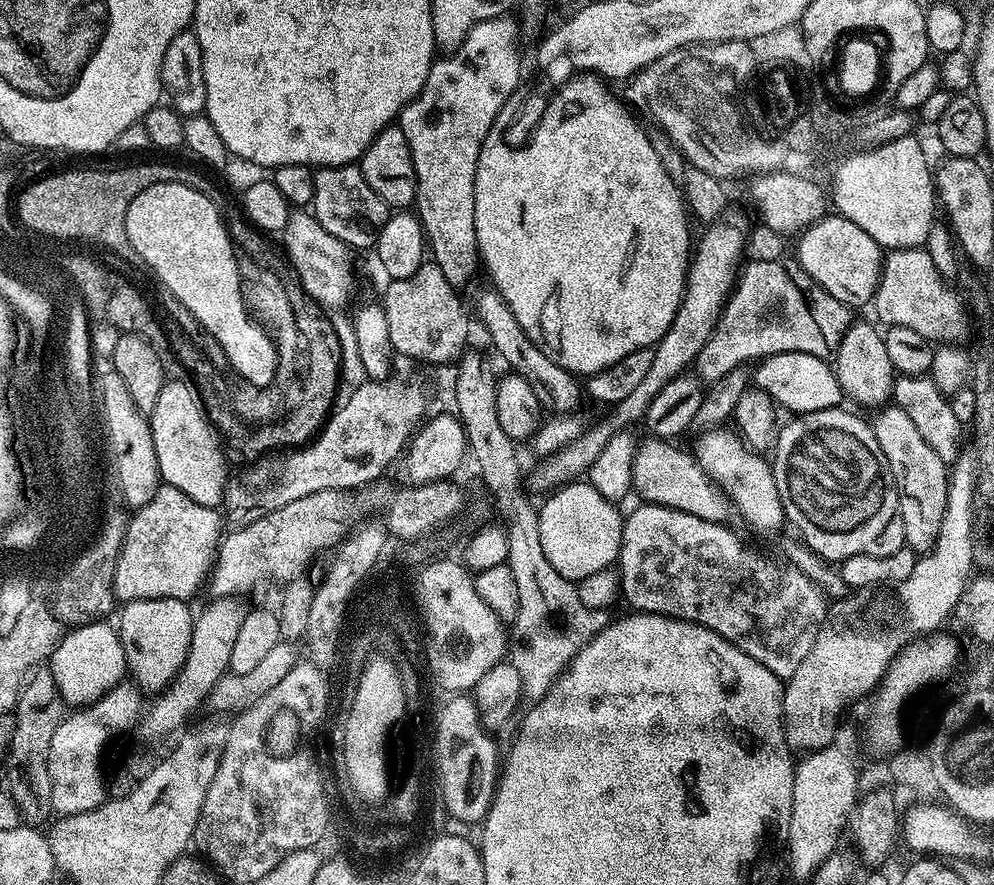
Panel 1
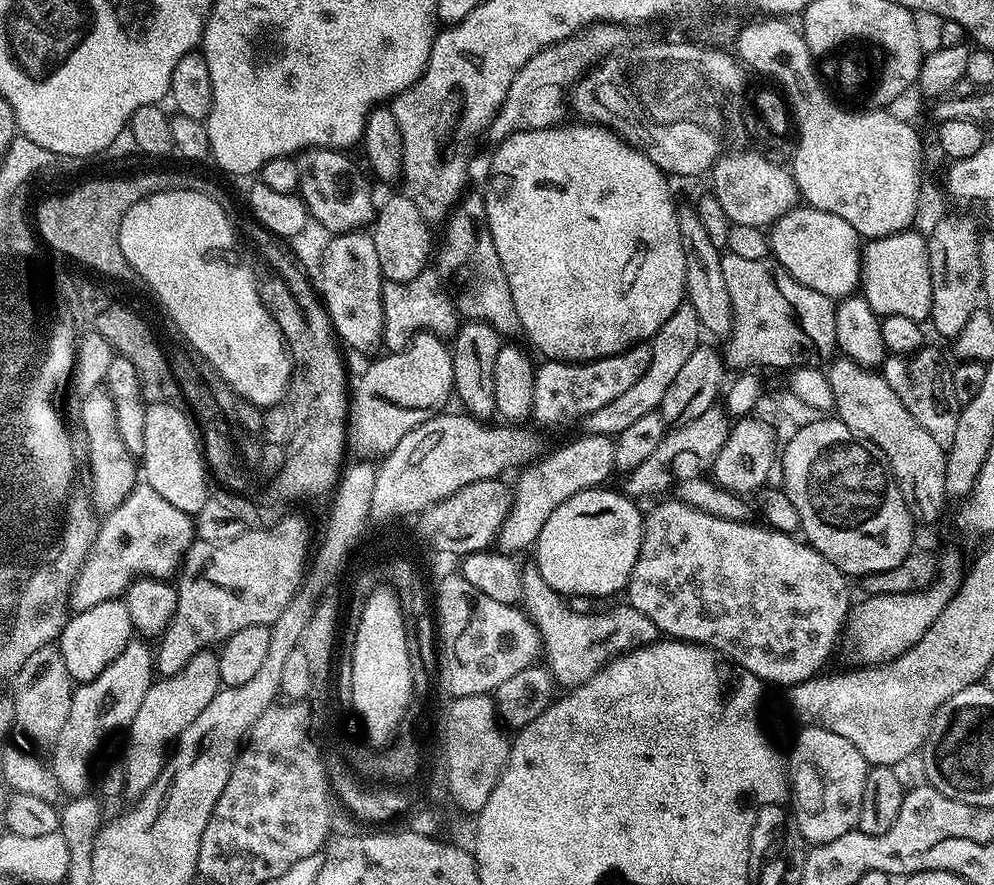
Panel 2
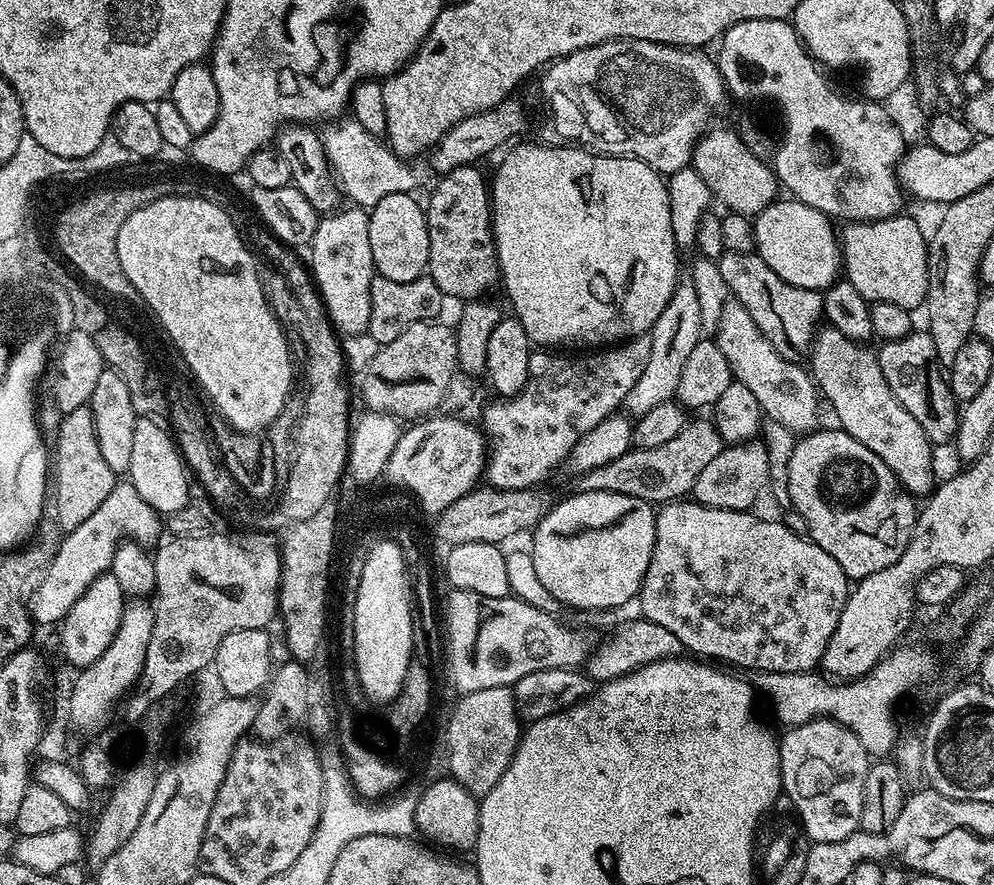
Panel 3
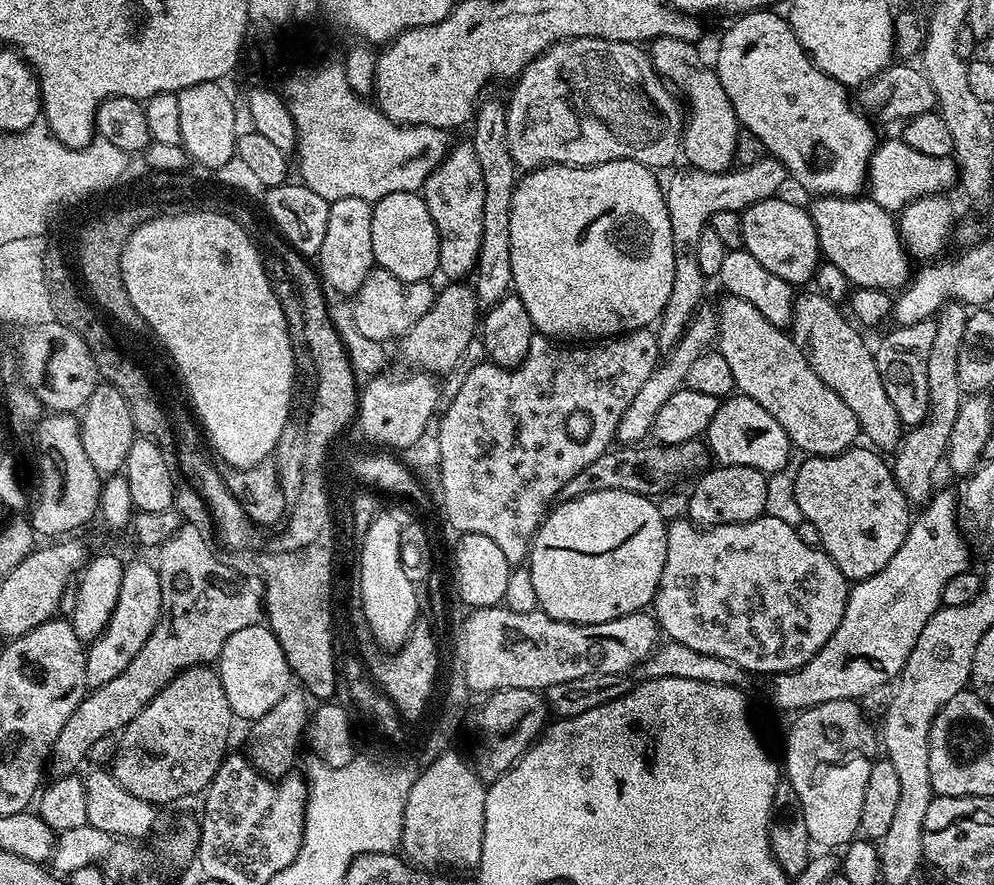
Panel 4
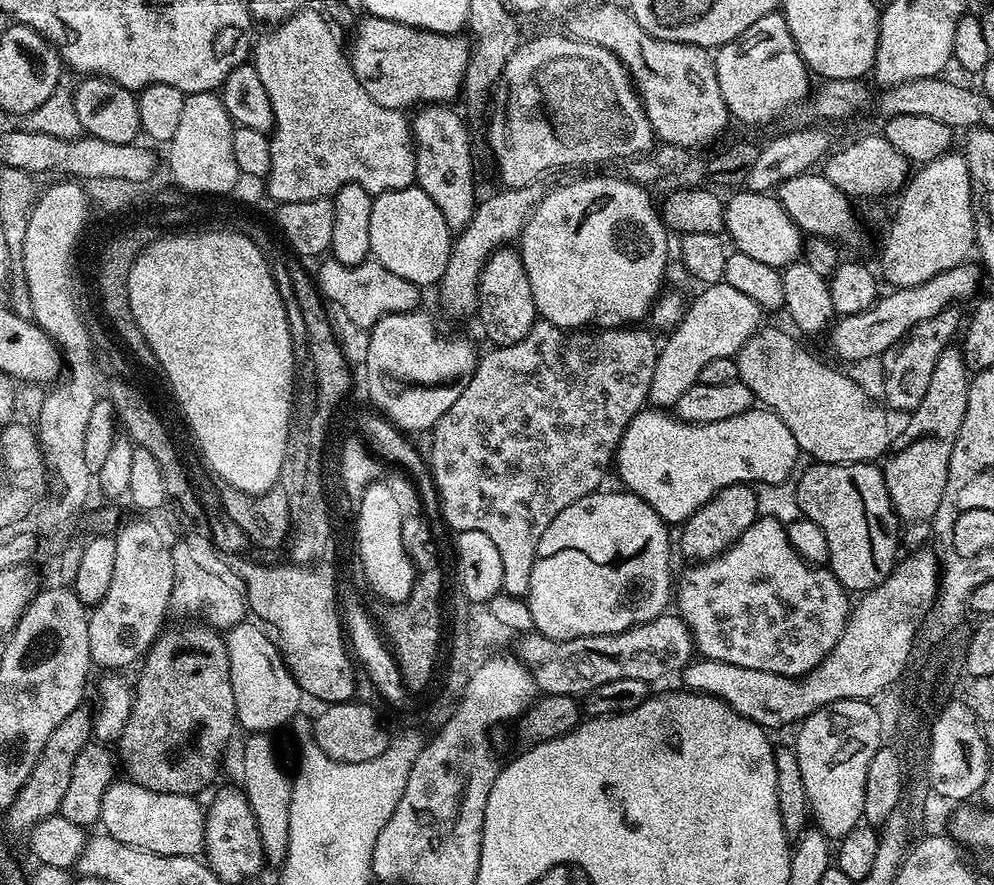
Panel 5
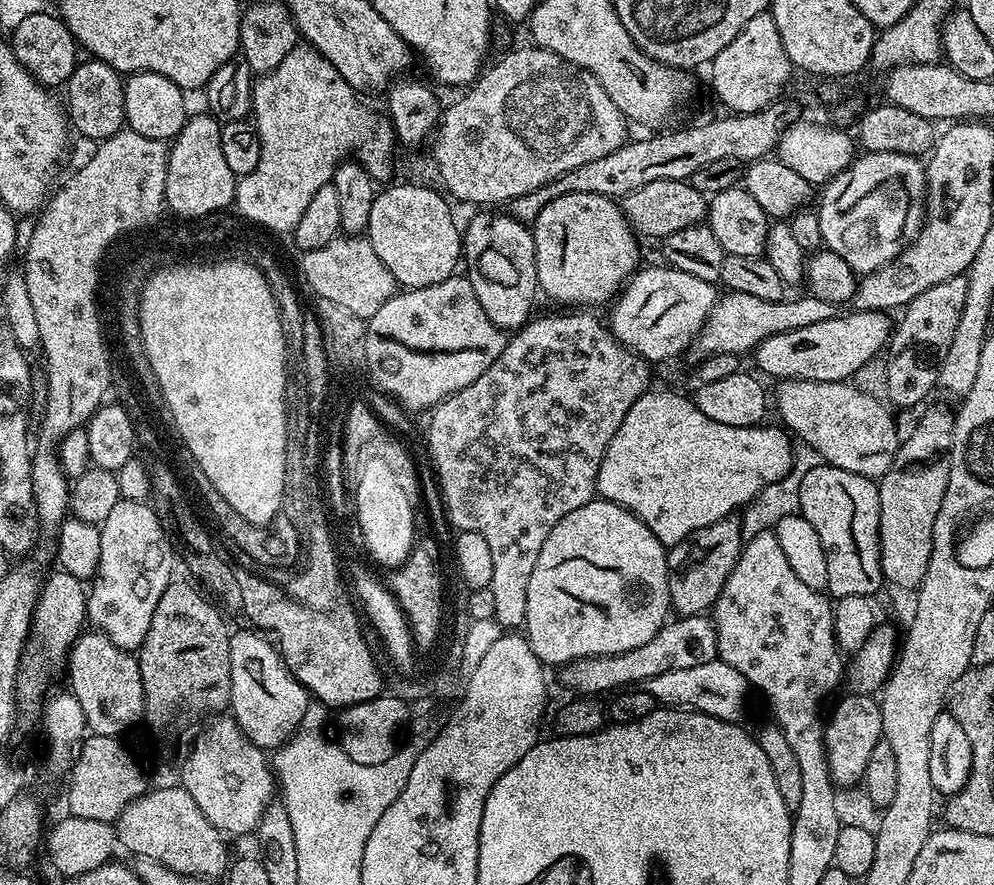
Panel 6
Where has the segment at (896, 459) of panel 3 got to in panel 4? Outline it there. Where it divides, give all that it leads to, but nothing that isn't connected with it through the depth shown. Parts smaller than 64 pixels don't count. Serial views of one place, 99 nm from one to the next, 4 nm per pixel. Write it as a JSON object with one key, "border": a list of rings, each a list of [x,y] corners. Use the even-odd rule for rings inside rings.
{"border":[[[809,290],[801,296],[799,293],[792,301],[792,341],[806,345],[806,355],[814,374],[818,374],[818,378],[822,378],[822,382],[826,382],[826,386],[830,386],[842,398],[842,402],[850,406],[863,439],[868,439],[865,441],[876,450],[895,449],[902,439],[902,425],[898,410],[894,410],[894,402],[890,402],[886,389],[882,387],[882,378],[878,378],[873,349],[870,344],[868,348],[864,341],[865,333],[836,308],[839,307],[820,292]]]}

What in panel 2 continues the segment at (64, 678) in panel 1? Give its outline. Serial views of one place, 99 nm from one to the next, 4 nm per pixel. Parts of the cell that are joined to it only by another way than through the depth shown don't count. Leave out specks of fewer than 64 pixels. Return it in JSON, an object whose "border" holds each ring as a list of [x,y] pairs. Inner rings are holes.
{"border":[[[117,598],[98,602],[98,606],[90,606],[90,610],[69,615],[68,625],[60,631],[58,647],[73,681],[83,682],[98,678],[98,674],[102,674],[102,670],[122,654],[122,650],[126,650],[133,638],[130,610],[126,610],[123,599]]]}

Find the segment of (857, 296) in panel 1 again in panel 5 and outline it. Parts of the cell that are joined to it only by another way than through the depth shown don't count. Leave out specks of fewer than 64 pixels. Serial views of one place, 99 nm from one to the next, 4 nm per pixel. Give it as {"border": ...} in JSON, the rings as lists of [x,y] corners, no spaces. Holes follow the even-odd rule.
{"border":[[[736,190],[727,197],[724,206],[724,232],[731,247],[742,254],[750,254],[757,262],[781,270],[795,264],[802,256],[802,233],[790,214],[775,195],[767,192]]]}

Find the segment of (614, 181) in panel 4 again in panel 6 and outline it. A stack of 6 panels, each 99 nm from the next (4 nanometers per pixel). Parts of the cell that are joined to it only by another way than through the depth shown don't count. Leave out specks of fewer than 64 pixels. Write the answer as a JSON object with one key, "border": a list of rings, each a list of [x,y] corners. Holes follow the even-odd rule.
{"border":[[[575,192],[554,198],[536,216],[531,225],[536,255],[536,283],[539,291],[568,306],[607,305],[623,289],[632,273],[641,267],[640,244],[624,209],[611,196]]]}

